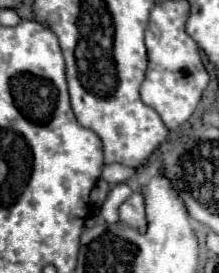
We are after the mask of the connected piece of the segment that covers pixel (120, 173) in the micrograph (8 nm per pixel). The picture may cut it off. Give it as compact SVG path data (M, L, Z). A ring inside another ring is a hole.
M111 164L111 166L103 168L101 178L109 184L119 184L119 182L125 182L127 178L131 178L133 174L135 174L135 170L131 170L131 168L125 168L121 164Z

